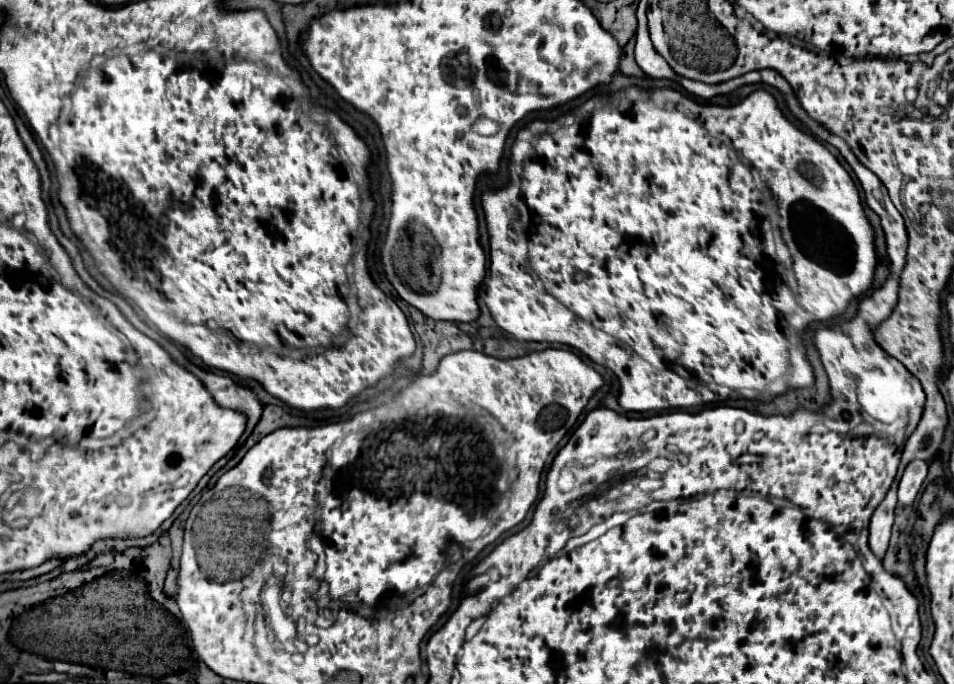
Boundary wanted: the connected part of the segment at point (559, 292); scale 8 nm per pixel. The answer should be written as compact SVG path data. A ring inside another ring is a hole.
M630 87L630 89L626 89L626 91L620 91L620 93L614 93L614 95L602 95L602 97L596 97L596 99L602 99L602 105L596 107L596 109L588 115L586 121L578 121L578 123L574 123L572 127L569 127L569 116L559 116L554 120L535 120L546 123L546 131L558 131L556 131L554 135L552 135L552 133L542 133L540 139L538 139L538 147L536 147L536 149L538 149L538 157L534 157L530 163L524 165L524 177L522 177L522 199L520 199L518 207L520 207L520 219L524 221L524 225L528 227L528 233L530 233L530 251L528 251L528 241L526 241L524 237L518 235L518 233L522 233L522 235L526 233L526 229L520 229L520 227L522 227L520 219L518 219L518 217L512 217L512 211L500 211L500 191L492 191L492 193L488 193L488 195L482 195L482 207L484 207L484 213L486 213L488 233L490 233L490 277L486 279L486 283L484 283L484 291L482 291L482 305L484 305L484 309L490 311L490 315L494 317L494 321L496 321L504 331L512 333L514 337L522 339L522 341L566 343L566 345L570 345L570 347L576 347L576 349L582 351L584 355L588 355L592 361L604 365L604 367L610 369L612 373L616 373L616 377L620 379L620 387L622 387L622 391L620 391L620 399L618 399L618 401L620 401L620 405L622 405L626 411L640 411L640 413L644 413L644 411L654 411L654 413L662 413L662 411L687 410L690 409L690 407L701 406L702 404L706 405L716 401L717 399L717 395L707 388L712 387L712 385L714 385L714 387L722 385L722 387L732 389L736 395L730 391L730 399L736 399L736 397L756 399L756 395L754 395L754 397L752 397L752 393L748 395L746 389L764 389L770 381L778 381L778 379L782 379L784 375L788 377L788 385L790 385L790 387L808 387L808 385L812 385L812 383L814 383L812 367L810 367L810 363L806 361L806 355L804 355L804 343L800 343L802 342L804 329L814 321L829 321L826 319L840 315L840 313L846 309L846 305L850 303L850 299L854 299L856 295L864 293L864 291L872 285L872 275L874 275L874 265L876 265L874 233L872 233L872 227L870 227L870 223L868 223L868 219L866 219L866 215L864 215L864 209L862 209L862 203L860 203L860 197L858 197L858 189L856 189L854 181L850 179L850 175L844 171L844 167L834 159L834 155L832 155L832 153L830 153L830 151L828 151L820 141L816 141L812 135L800 131L794 123L790 123L790 121L782 115L782 111L776 107L776 101L774 101L774 97L772 97L768 91L756 91L756 93L752 93L750 97L746 97L742 103L730 106L702 105L686 95L682 95L680 90L675 89L640 91L640 89L636 89L636 87ZM666 99L674 99L674 105L666 103ZM706 117L710 117L710 125L718 125L718 131L720 131L720 133L718 133L714 127L710 129L710 127L706 125ZM526 263L530 263L530 267L540 275L542 281L538 281L538 275L536 275L536 273L530 273L530 269L528 269ZM594 327L606 331L606 333L612 335L612 337L616 337L618 343L628 345L628 347L630 347L630 349L632 349L636 354L632 353L628 348L622 349L621 346L614 345L614 341L610 341L610 337L606 337L606 333L598 333L598 329L594 329ZM643 359L650 361L654 367L672 367L672 365L680 365L680 367L684 367L682 371L686 371L686 375L692 375L692 377L694 377L694 379L692 379L694 385L700 385L700 387L698 387L698 389L688 389L688 381L686 381L686 377L678 377L678 381L658 381L658 377L650 377L650 373L646 373L646 369L642 369Z

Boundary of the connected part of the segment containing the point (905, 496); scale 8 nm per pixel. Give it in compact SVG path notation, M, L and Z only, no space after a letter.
M912 461L906 467L902 481L900 481L900 487L898 487L898 503L900 505L910 507L916 501L926 475L928 475L928 463L926 461Z

